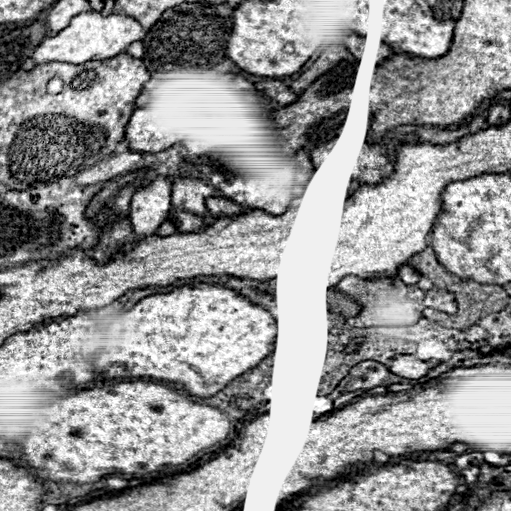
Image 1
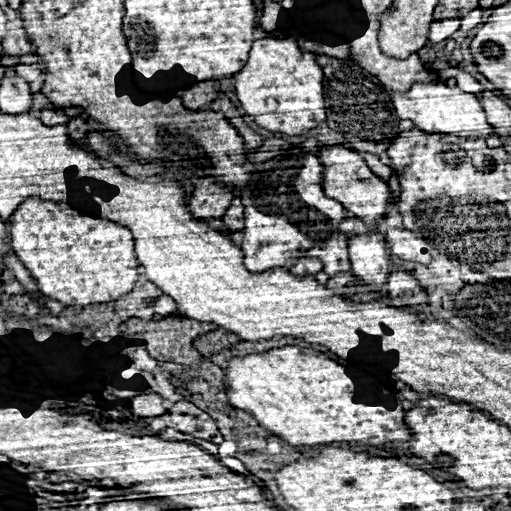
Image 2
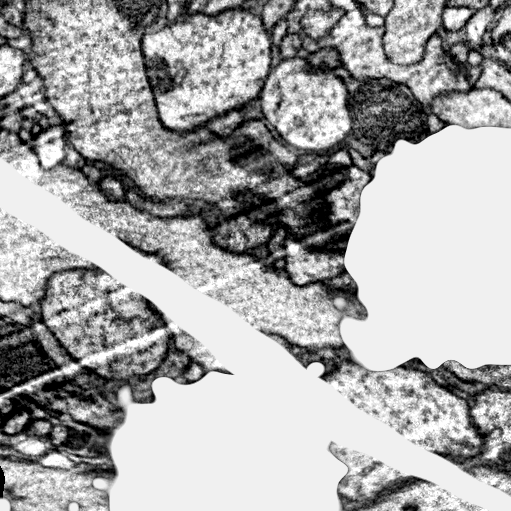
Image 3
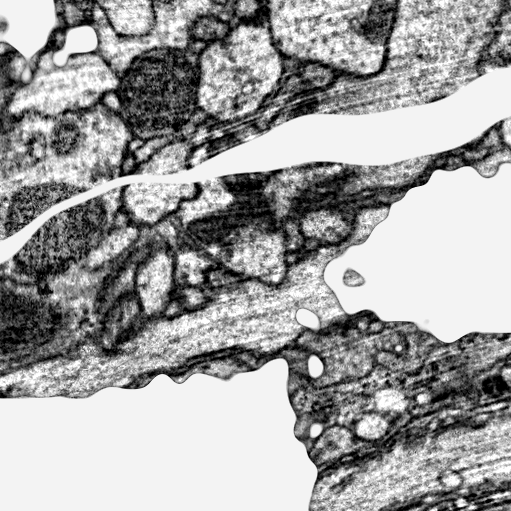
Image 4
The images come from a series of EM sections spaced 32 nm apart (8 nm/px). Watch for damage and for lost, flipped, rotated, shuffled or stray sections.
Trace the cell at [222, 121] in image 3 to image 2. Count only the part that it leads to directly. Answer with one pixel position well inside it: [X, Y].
[195, 98]

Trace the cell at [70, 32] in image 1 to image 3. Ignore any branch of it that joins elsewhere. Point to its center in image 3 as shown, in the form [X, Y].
[486, 112]

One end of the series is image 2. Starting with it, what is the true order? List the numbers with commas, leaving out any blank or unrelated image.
2, 4, 1, 3

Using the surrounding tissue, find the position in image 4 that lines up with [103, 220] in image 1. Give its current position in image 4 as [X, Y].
[113, 310]

